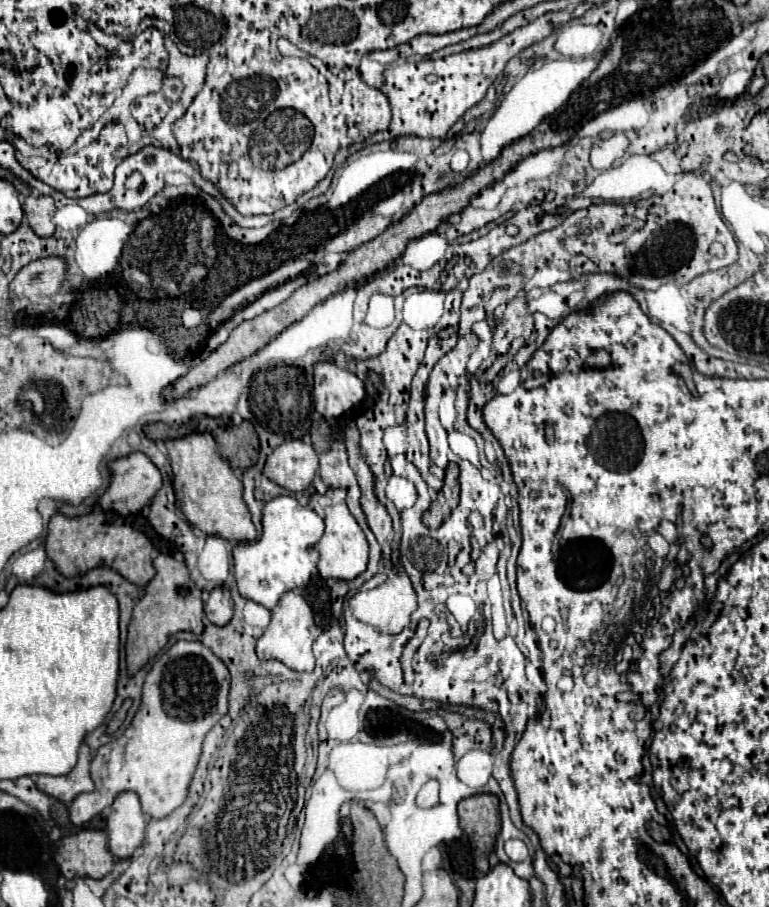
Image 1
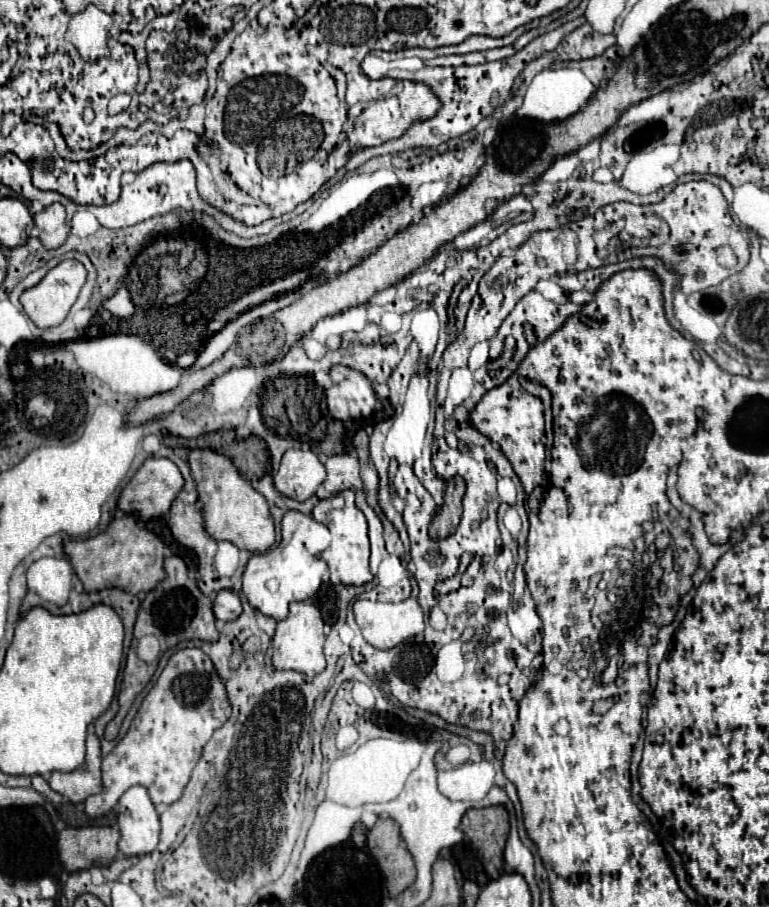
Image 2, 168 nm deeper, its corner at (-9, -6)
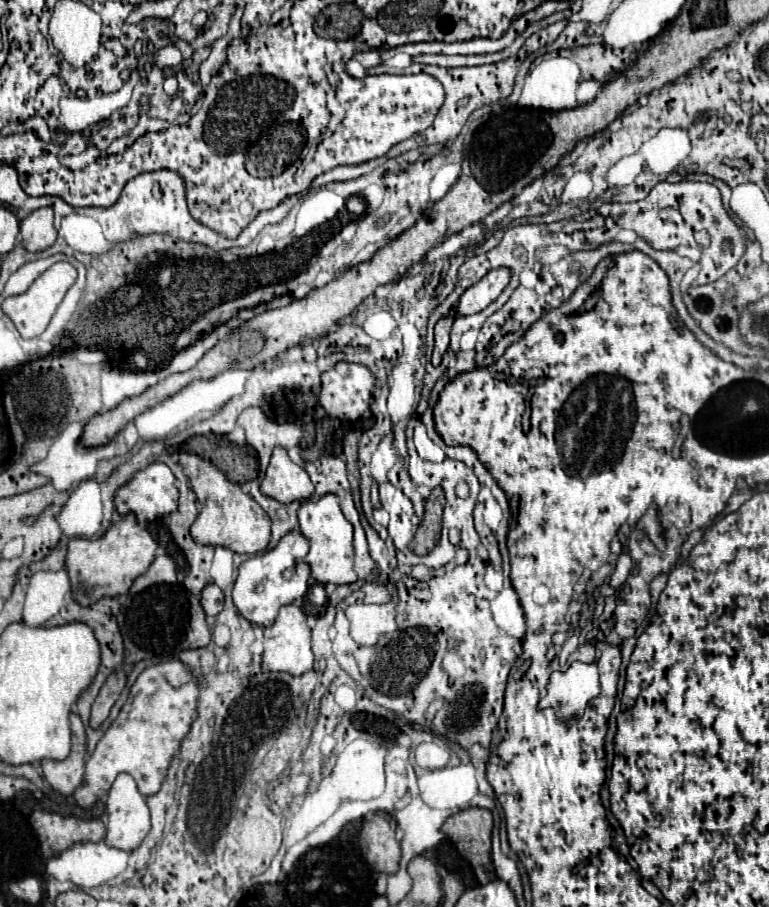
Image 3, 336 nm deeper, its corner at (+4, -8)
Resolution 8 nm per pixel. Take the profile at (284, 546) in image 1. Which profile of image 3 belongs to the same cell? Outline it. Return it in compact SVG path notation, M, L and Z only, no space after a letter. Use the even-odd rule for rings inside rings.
M292 531L286 537L282 537L274 549L264 551L258 557L250 557L238 567L238 577L232 589L232 599L234 599L236 609L246 621L268 627L274 623L280 607L290 605L296 599L306 595L311 574L310 566L304 563L306 553L308 553L306 537L300 531ZM286 569L294 569L294 573L286 577L284 575Z

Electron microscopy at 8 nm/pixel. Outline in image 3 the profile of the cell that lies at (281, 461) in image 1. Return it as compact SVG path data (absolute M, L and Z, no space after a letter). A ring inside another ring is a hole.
M276 447L260 483L260 491L280 503L292 503L308 499L314 493L314 485L304 467L290 461L286 449Z

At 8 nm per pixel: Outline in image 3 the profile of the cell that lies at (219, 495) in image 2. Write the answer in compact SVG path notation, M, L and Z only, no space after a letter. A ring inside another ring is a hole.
M180 453L180 465L184 467L186 477L190 479L192 491L198 497L200 515L192 523L192 539L200 545L222 545L232 549L234 553L260 553L270 543L270 517L268 513L246 493L242 493L240 485L226 479L226 475L214 467L210 461L194 455Z

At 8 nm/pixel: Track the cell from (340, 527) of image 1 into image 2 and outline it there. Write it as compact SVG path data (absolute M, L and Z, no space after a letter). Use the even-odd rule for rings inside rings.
M341 491L331 499L323 499L313 509L313 517L321 523L325 523L331 531L331 545L323 551L323 559L329 565L331 583L341 585L363 585L373 579L373 573L369 571L369 537L367 537L367 519L361 509L355 505L355 493L353 491Z

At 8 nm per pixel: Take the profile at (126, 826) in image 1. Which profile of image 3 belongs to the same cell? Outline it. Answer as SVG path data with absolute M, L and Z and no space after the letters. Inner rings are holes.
M120 773L108 793L106 801L106 845L134 851L150 831L150 811L146 805L146 797L136 789L136 781L128 773Z

